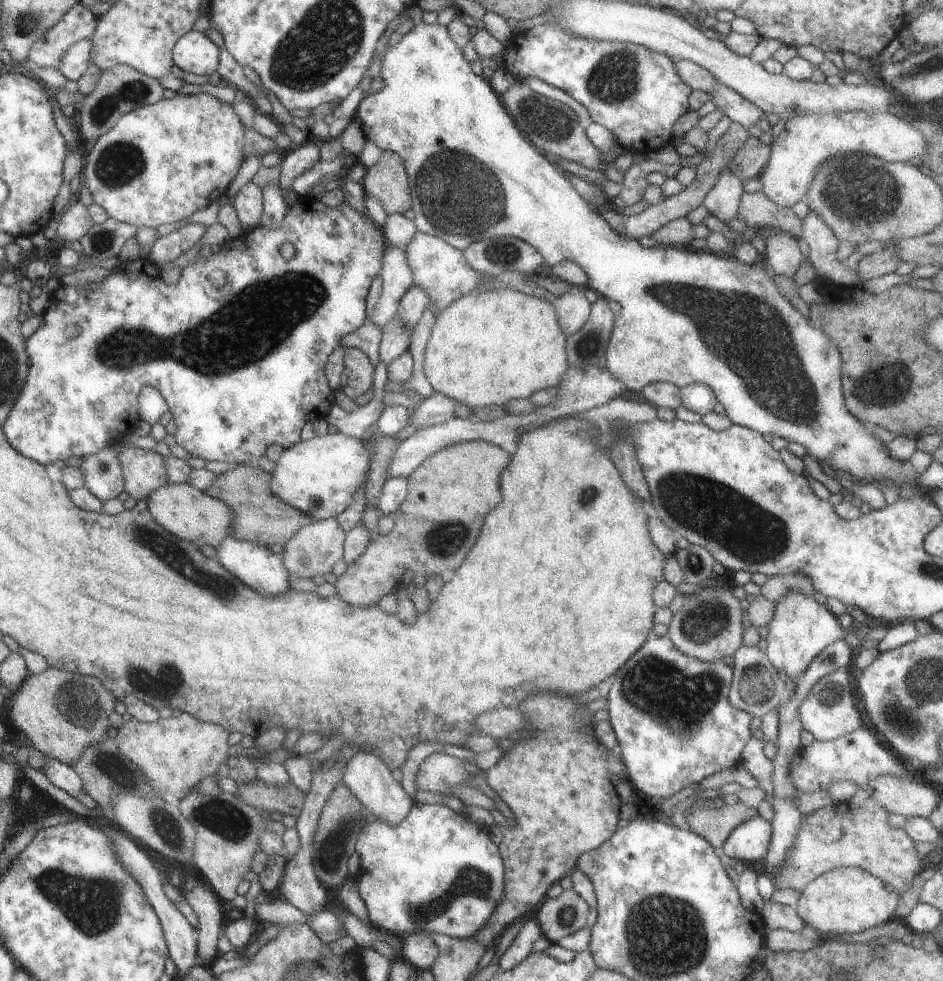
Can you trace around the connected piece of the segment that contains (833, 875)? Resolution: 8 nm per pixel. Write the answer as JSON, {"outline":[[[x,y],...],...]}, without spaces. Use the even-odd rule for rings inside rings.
{"outline":[[[835,867],[815,877],[794,903],[795,912],[804,925],[810,926],[822,935],[857,934],[862,930],[879,926],[894,915],[899,895],[891,885],[872,877],[863,869]]]}

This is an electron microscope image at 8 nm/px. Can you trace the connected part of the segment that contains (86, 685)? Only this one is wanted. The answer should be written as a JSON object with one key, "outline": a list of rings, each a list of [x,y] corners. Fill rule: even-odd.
{"outline":[[[48,666],[39,674],[30,673],[18,689],[8,695],[7,702],[4,704],[7,714],[2,719],[11,722],[11,725],[28,741],[28,745],[37,749],[45,757],[71,765],[78,760],[83,750],[108,738],[107,730],[110,726],[107,716],[113,711],[116,702],[117,698],[114,694],[109,693],[102,682],[94,676],[53,670]]]}

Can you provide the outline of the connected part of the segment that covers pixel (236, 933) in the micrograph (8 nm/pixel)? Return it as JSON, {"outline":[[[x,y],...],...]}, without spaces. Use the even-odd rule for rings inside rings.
{"outline":[[[259,881],[249,883],[248,891],[243,896],[245,897],[245,907],[233,920],[223,926],[224,938],[237,950],[247,947],[255,938],[257,922],[254,917],[254,900],[261,888]]]}

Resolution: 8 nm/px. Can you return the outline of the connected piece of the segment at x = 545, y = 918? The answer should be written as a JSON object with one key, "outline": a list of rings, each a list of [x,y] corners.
{"outline":[[[563,889],[559,896],[545,897],[535,910],[538,927],[550,943],[585,927],[590,906],[573,889]]]}

